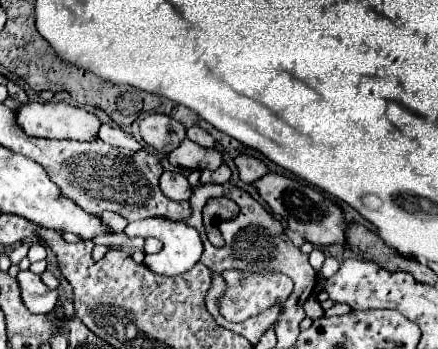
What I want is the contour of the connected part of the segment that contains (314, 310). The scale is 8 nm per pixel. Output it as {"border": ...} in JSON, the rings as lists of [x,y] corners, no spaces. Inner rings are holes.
{"border":[[[311,296],[311,298],[305,302],[305,314],[307,314],[311,320],[323,318],[323,308],[319,306],[319,300],[317,300],[315,296]]]}

